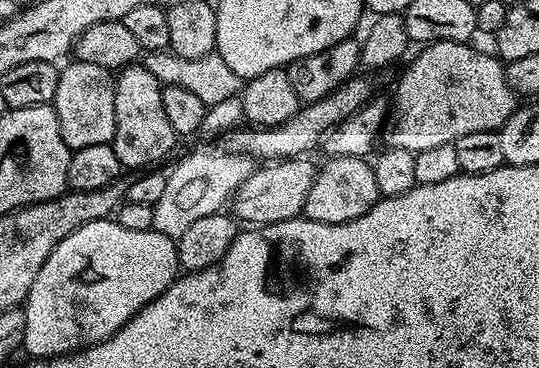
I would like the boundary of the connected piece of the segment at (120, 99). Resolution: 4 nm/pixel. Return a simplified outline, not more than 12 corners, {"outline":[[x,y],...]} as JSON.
{"outline":[[141,63],[116,74],[111,144],[145,171],[179,144],[162,83]]}

